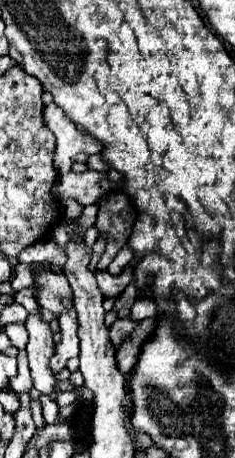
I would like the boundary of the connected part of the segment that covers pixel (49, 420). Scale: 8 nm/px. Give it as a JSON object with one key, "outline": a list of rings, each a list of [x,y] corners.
{"outline":[[[41,396],[42,414],[47,424],[55,424],[59,414],[59,407],[57,403],[50,400],[49,397]]]}

